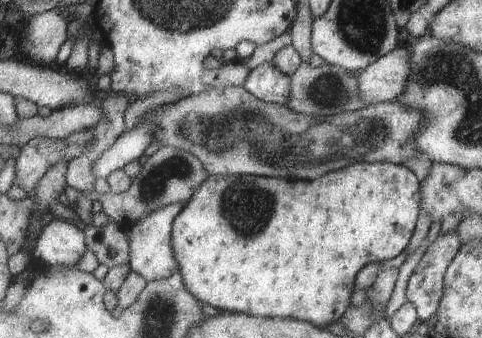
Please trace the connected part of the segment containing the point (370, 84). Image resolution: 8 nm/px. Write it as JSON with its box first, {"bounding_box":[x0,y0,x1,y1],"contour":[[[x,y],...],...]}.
{"bounding_box":[357,48,411,106],"contour":[[[409,48],[393,49],[391,53],[379,57],[375,63],[365,67],[357,79],[357,93],[366,106],[373,103],[398,100],[407,87],[407,77],[411,73]]]}

